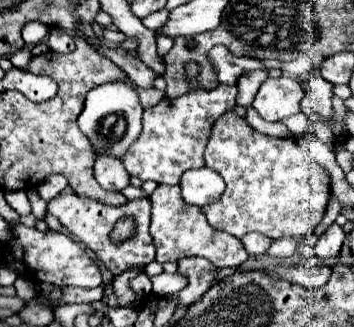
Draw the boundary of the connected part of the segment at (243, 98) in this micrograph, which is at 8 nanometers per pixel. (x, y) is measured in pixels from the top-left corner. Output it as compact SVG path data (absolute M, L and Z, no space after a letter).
M256 70L256 72L250 72L250 74L244 74L238 78L236 82L236 88L238 88L238 106L250 106L254 102L254 96L258 94L258 88L260 84L268 78L268 72L266 70Z

